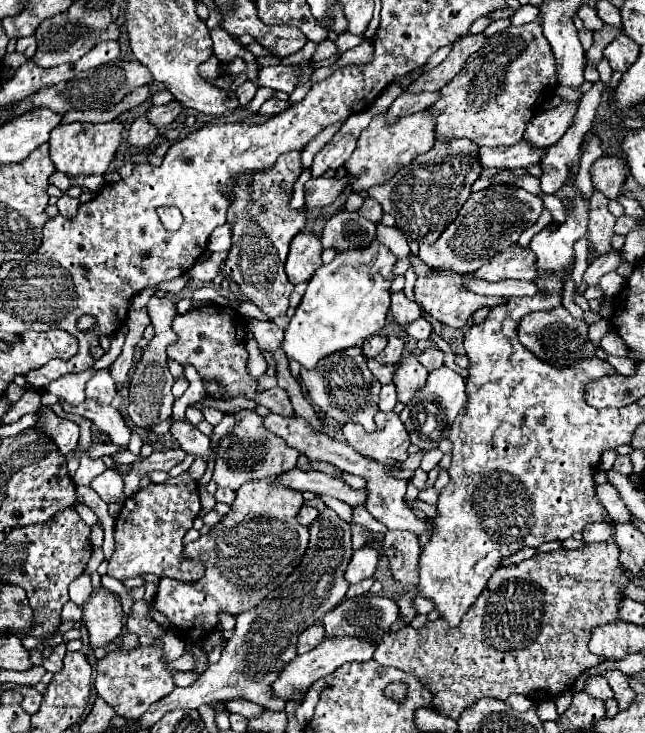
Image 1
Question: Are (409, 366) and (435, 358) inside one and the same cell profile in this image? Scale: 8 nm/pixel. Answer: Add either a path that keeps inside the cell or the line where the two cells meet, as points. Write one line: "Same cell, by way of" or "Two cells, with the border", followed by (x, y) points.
Two cells, with the border (417, 354), (417, 359), (429, 371)

